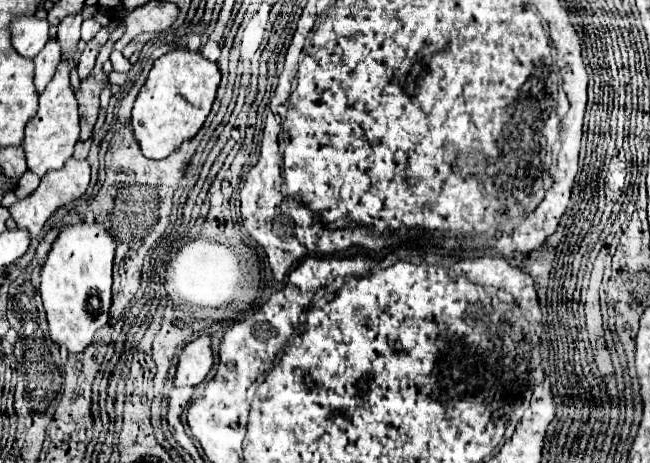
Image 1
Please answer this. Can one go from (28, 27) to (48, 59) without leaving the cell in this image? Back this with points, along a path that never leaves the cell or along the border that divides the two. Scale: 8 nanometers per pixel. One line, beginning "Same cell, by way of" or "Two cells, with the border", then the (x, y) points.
Two cells, with the border (33, 59), (39, 54), (39, 52), (41, 52), (41, 50), (44, 48), (44, 45), (50, 38)

